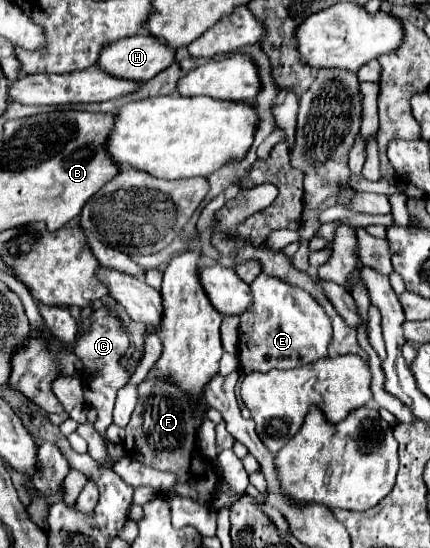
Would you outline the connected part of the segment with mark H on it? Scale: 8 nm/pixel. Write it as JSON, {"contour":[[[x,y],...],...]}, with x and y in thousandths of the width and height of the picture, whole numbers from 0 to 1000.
{"contour":[[[314,64],[314,68],[291,68],[277,75],[249,78],[235,89],[226,119],[235,130],[244,130],[258,141],[333,151],[333,148],[347,148],[351,141],[360,141],[365,133],[374,133],[379,126],[388,126],[402,115],[402,100],[407,100],[407,93],[393,89],[370,71],[347,71],[347,64]]]}

